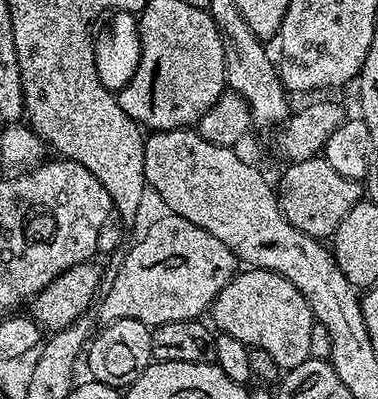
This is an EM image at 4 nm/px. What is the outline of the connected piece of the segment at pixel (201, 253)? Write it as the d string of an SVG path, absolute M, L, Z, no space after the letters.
M162 213L123 257L106 297L103 301L101 298L98 315L103 324L131 319L151 329L168 321L198 319L214 306L216 297L239 267L239 260L224 241L216 241L212 233L200 229L200 225L192 225L184 217Z

